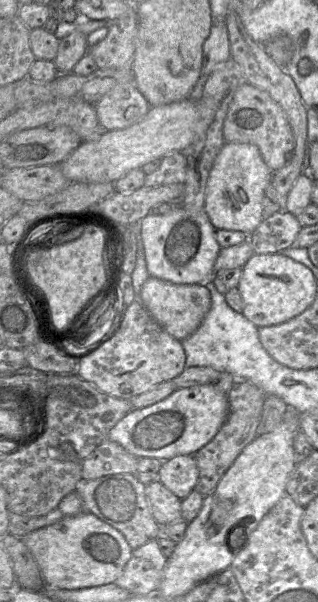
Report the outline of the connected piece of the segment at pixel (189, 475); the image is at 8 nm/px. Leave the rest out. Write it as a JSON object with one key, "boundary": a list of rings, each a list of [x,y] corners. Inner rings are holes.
{"boundary":[[[179,455],[163,461],[158,480],[184,500],[195,489],[199,467],[193,455]]]}

